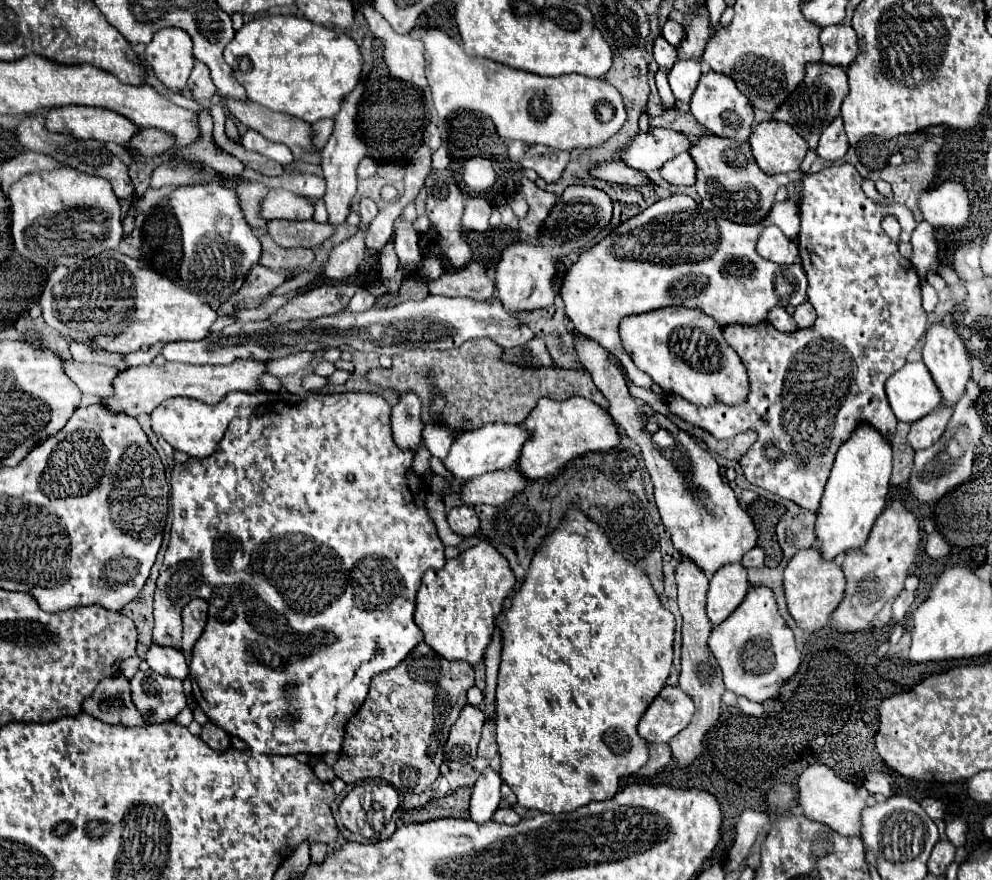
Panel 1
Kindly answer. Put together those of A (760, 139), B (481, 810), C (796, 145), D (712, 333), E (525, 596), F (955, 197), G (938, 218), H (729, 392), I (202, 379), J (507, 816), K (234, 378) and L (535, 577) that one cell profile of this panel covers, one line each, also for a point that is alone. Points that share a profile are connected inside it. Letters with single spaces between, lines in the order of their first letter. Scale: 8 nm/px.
A C
B
D H
E L
F G
I K
J

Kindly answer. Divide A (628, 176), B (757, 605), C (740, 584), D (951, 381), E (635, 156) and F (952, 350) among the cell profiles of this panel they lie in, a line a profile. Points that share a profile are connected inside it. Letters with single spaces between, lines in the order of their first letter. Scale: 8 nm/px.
A
B
C
D F
E

